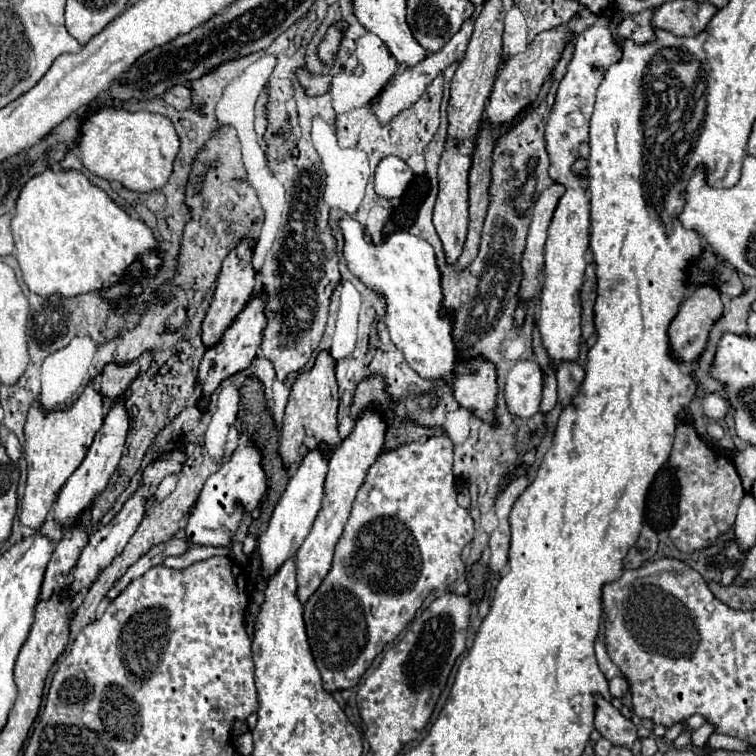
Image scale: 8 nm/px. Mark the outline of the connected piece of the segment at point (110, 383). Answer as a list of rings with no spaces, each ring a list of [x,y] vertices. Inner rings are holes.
[[[143,354],[143,358],[139,358],[139,362],[133,362],[131,366],[107,366],[107,370],[103,370],[101,374],[101,394],[107,400],[119,400],[127,388],[131,386],[131,382],[143,374],[151,364],[151,354]]]

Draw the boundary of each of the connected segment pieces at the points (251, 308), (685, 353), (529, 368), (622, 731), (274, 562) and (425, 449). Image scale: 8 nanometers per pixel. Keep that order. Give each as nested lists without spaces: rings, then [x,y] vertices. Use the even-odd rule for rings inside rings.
[[[263,292],[259,296],[255,296],[255,298],[251,298],[251,302],[243,308],[243,314],[239,314],[239,318],[231,324],[231,330],[227,330],[227,334],[223,336],[223,342],[219,342],[219,346],[215,346],[215,350],[205,352],[205,356],[201,360],[201,366],[199,366],[199,372],[197,372],[197,384],[201,384],[201,398],[197,400],[199,410],[207,410],[209,396],[219,388],[219,384],[225,378],[235,376],[237,372],[245,370],[253,362],[253,358],[257,354],[257,348],[261,344],[263,328],[265,328],[263,302],[265,302]]]
[[[711,286],[697,288],[693,292],[693,296],[689,296],[683,302],[683,306],[679,306],[677,316],[669,324],[669,332],[667,334],[669,334],[669,348],[671,348],[673,358],[683,362],[683,364],[689,364],[689,362],[697,360],[699,354],[705,348],[707,334],[711,330],[711,322],[715,322],[715,318],[719,318],[719,314],[723,314],[723,304],[721,304],[719,292],[715,288],[711,288]]]
[[[519,360],[505,382],[507,410],[517,418],[531,418],[539,412],[543,372],[535,360]]]
[[[601,694],[595,696],[595,728],[615,746],[631,748],[637,740],[637,726]]]
[[[321,446],[319,450],[313,450],[305,456],[305,460],[297,468],[295,476],[289,480],[279,504],[275,506],[267,530],[259,538],[257,550],[261,556],[263,580],[271,578],[281,568],[283,562],[287,562],[289,558],[295,556],[295,552],[299,550],[299,546],[303,544],[303,540],[307,538],[307,534],[315,522],[315,514],[319,512],[321,500],[323,500],[323,478],[327,474],[327,460],[321,454],[323,450],[327,450],[327,446]]]
[[[433,436],[427,442],[411,442],[407,446],[399,446],[399,450],[393,450],[391,454],[379,454],[379,458],[375,460],[375,464],[367,470],[365,482],[359,488],[355,502],[353,502],[353,510],[351,516],[345,524],[343,536],[339,538],[337,546],[335,546],[335,558],[333,558],[333,566],[329,570],[329,574],[325,576],[325,580],[321,582],[321,586],[317,588],[317,592],[307,600],[305,604],[305,626],[307,626],[307,636],[309,636],[309,646],[317,664],[317,670],[321,672],[323,678],[323,688],[327,692],[335,692],[335,690],[347,690],[359,684],[361,676],[365,674],[365,670],[371,666],[371,662],[375,660],[375,656],[385,648],[385,644],[393,642],[399,632],[413,620],[415,612],[421,608],[423,600],[437,588],[447,588],[451,586],[463,572],[465,572],[465,564],[461,562],[461,552],[463,548],[473,540],[473,520],[469,516],[469,510],[461,508],[457,504],[457,492],[455,492],[455,478],[453,478],[453,442],[447,436]]]

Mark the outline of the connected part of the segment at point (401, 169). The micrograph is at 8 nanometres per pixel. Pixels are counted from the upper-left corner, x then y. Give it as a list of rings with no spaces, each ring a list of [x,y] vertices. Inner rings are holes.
[[[387,156],[375,170],[375,192],[387,200],[400,199],[413,180],[411,168],[397,156]]]

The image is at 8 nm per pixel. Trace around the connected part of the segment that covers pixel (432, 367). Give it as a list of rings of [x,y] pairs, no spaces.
[[[349,216],[341,218],[339,226],[345,238],[345,264],[369,290],[385,300],[385,326],[391,342],[401,350],[407,364],[421,378],[445,378],[451,382],[461,408],[491,418],[497,396],[495,366],[487,366],[487,362],[461,362],[455,354],[455,344],[451,342],[451,314],[441,316],[441,278],[431,244],[409,232],[393,232],[385,236],[381,244],[367,242],[363,226]]]

